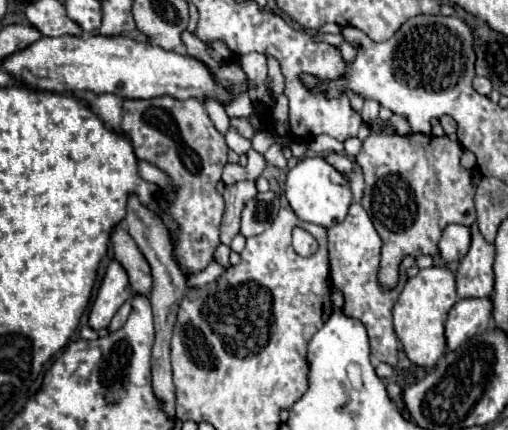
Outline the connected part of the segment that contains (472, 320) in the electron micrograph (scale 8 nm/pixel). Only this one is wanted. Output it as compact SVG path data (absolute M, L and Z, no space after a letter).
M458 299L446 321L448 349L458 349L464 341L484 333L492 321L492 299Z

